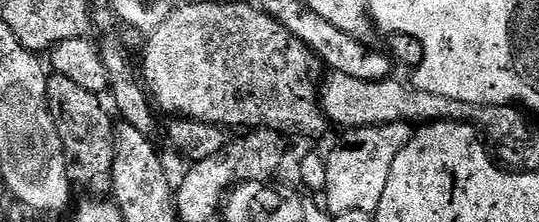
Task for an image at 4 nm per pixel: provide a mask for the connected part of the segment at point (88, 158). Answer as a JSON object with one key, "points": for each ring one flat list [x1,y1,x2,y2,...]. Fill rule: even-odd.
{"points":[[52,74,47,80,47,102,61,133,63,151,67,154,67,172,76,188,84,187,87,193,103,197,112,190,111,174,115,164,116,120,111,120,109,112,103,108,104,100,89,89,81,89,69,77]]}

